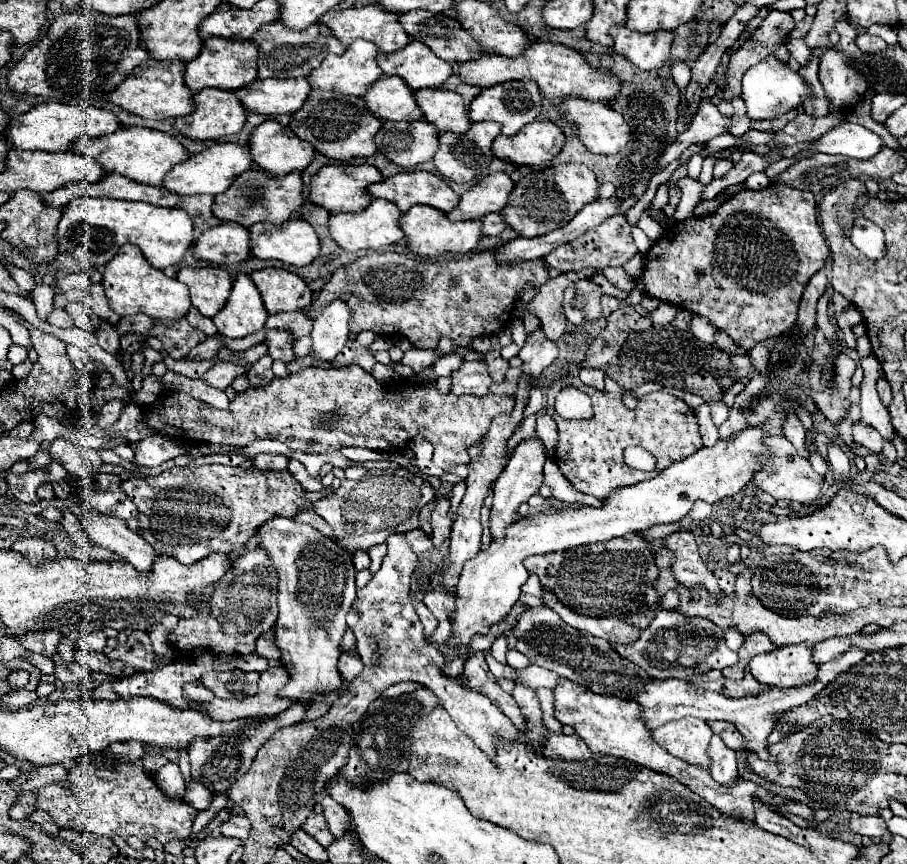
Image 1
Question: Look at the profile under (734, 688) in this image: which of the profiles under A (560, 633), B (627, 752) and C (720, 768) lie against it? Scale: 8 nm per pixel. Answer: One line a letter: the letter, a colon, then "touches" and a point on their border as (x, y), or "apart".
A: touches (729, 696)
B: apart
C: apart

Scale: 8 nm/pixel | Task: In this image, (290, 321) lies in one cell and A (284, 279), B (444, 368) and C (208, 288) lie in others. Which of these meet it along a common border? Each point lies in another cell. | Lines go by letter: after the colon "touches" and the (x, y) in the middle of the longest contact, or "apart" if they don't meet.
A: touches (286, 311)
B: apart
C: apart

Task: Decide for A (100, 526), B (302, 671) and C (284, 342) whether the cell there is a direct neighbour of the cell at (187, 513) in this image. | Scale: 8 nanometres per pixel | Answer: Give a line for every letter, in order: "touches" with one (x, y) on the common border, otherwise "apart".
A: touches (148, 543)
B: touches (273, 518)
C: apart

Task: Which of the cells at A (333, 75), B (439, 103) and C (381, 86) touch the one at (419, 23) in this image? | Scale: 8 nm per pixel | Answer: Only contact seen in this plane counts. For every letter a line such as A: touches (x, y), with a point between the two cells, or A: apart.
A: apart
B: apart
C: apart

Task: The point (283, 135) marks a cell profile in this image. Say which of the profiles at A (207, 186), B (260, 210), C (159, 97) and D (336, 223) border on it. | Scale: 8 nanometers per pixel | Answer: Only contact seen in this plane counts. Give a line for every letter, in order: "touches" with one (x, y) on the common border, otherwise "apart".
A: touches (250, 155)
B: touches (273, 174)
C: apart
D: apart

